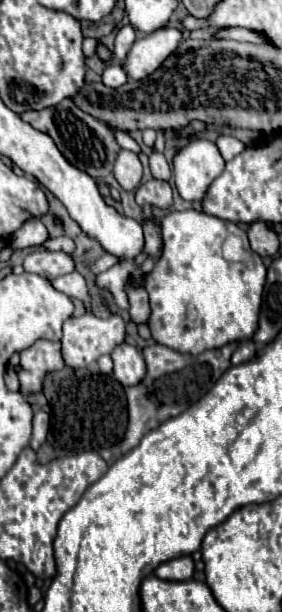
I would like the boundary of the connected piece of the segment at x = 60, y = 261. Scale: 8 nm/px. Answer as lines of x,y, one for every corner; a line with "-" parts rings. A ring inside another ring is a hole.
36,249
24,259
24,269
28,273
36,273
44,279
56,279
60,275
74,271
74,261
68,253
62,251
46,251

